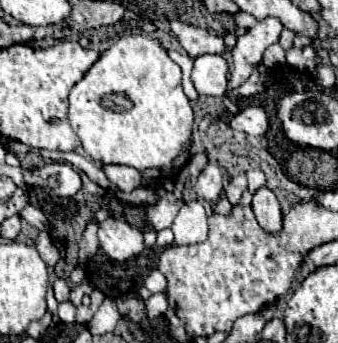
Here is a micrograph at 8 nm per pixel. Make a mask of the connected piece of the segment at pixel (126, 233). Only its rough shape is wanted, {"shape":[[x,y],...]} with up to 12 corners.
{"shape":[[125,220],[99,224],[99,246],[115,262],[143,252],[143,234]]}

